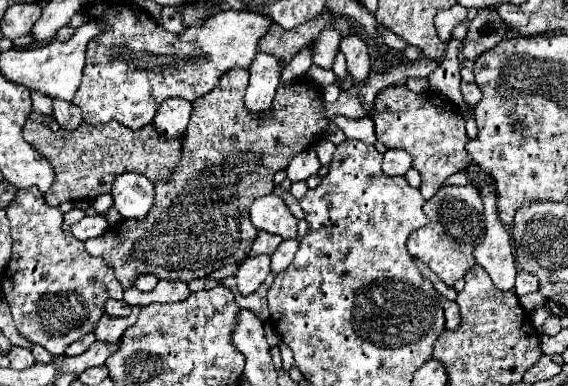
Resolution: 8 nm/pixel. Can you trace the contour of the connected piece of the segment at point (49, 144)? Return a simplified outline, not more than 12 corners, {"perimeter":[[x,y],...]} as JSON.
{"perimeter":[[28,119],[22,135],[52,163],[48,205],[110,193],[142,173],[154,185],[180,163],[184,137],[154,123],[74,131]]}

